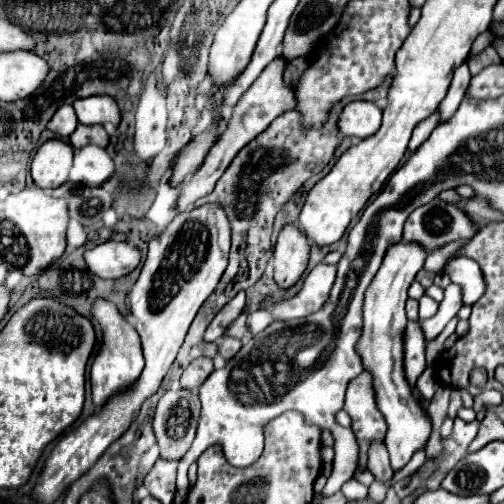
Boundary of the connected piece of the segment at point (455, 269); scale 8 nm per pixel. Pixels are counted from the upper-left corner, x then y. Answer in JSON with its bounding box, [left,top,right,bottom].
[446,256,486,306]

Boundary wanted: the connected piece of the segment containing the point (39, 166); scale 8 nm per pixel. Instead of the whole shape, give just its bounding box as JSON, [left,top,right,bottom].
[32,140,72,188]

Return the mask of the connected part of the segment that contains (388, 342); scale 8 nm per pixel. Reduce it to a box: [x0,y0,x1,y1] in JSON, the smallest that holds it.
[356,242,432,470]

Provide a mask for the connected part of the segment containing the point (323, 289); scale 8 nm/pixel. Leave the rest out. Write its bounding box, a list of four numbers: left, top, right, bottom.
[264,264,336,320]

